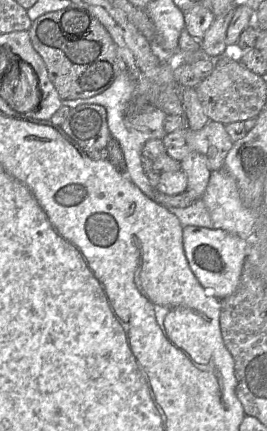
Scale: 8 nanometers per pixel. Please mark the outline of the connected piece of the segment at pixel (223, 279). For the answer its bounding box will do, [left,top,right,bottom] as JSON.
[183,226,248,299]

